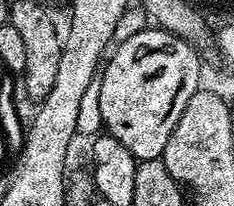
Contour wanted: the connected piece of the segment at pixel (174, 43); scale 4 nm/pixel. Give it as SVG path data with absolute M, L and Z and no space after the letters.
M147 27L111 50L98 77L101 85L101 123L107 136L118 139L118 143L122 143L126 151L136 157L137 162L163 158L166 143L170 143L170 135L178 119L182 119L182 111L186 111L186 103L190 103L197 89L201 88L200 57L196 54L196 49L197 46L193 42L183 41L181 37L175 37L165 29Z

